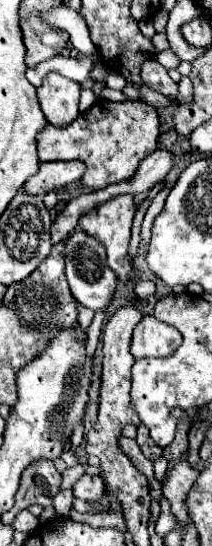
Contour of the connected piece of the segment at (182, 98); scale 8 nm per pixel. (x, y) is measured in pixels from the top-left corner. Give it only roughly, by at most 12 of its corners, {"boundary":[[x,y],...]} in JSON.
{"boundary":[[179,81],[177,103],[191,103],[191,81]]}

